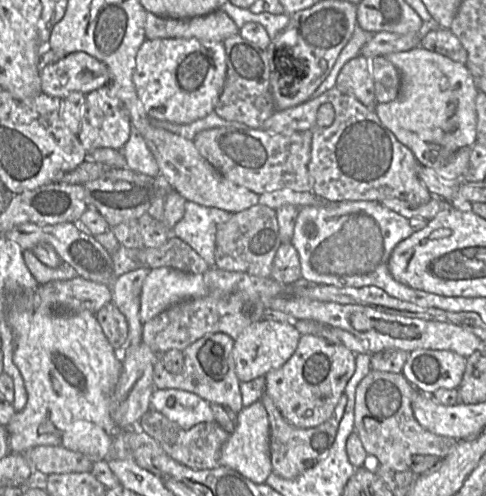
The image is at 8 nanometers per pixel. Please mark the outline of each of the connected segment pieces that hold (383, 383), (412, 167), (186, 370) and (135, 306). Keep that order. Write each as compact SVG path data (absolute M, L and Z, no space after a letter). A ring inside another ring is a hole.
M371 370L358 384L354 432L361 440L373 467L382 465L394 471L406 471L410 469L414 455L444 458L456 445L458 440L433 434L416 421L412 409L415 390L402 374L376 370Z
M335 86L318 97L311 97L307 102L300 104L298 106L288 108L282 111L275 111L272 116L270 116L261 127L264 131L275 134L292 134L297 131L310 130L312 132L312 144L311 144L311 157L308 163L308 171L311 178L311 191L325 202L342 202L342 201L374 201L381 202L384 199L399 199L408 202L412 205L423 205L426 204L432 197L431 193L428 191L426 186L422 183L419 178L419 168L425 167L421 166L417 161L416 157L412 151L400 143L395 135L380 121L374 108L368 108L358 101L352 95L342 92ZM329 103L333 106L335 112L335 118L333 123L325 128L320 128L316 125L316 115L319 107L322 104Z
M222 332L210 333L199 338L184 350L183 369L180 373L167 371L160 355L153 368L153 386L155 389L181 389L198 395L209 403L227 407L237 414L242 408L240 381L235 372L232 355L234 339Z
M138 268L116 277L112 284L112 302L125 316L128 336L125 346L142 342L143 323L140 320L140 295L143 282L151 269Z

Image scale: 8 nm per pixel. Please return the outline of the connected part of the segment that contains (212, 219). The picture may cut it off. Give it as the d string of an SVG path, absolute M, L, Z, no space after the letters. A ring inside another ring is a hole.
M186 201L184 216L171 233L195 250L209 267L215 267L217 227L231 216L232 213L227 211Z

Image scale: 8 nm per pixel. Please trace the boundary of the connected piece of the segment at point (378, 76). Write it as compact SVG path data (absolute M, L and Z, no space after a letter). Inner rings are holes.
M384 56L370 59L374 94L377 103L387 103L397 98L401 87L401 76L397 68Z

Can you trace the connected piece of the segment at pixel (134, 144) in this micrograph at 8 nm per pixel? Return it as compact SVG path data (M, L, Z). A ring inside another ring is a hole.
M132 125L129 139L122 148L122 154L128 169L152 177L160 174L159 166L143 136Z

